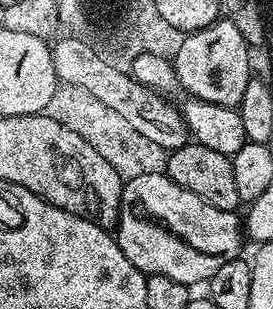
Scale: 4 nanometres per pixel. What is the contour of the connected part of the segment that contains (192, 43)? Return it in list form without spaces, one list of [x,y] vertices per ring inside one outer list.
[[[218,19],[194,33],[184,34],[180,39],[181,46],[171,57],[178,86],[198,101],[215,103],[219,107],[237,107],[243,99],[251,72],[248,65],[250,45],[235,23]]]

